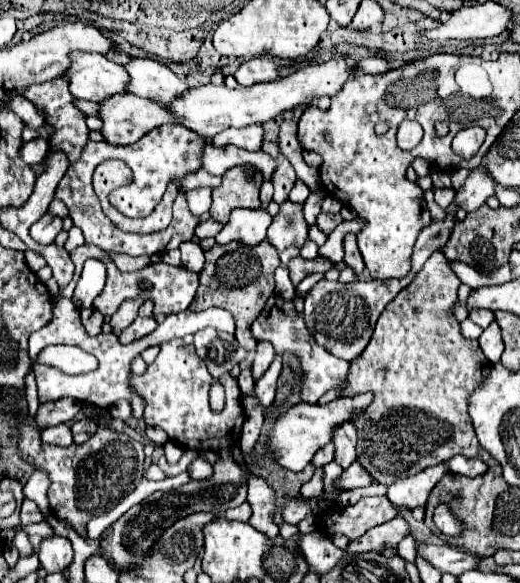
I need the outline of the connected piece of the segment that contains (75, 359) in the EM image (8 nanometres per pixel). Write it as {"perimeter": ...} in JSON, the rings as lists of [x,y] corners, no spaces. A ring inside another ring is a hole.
{"perimeter":[[[48,346],[40,352],[38,362],[71,375],[90,372],[98,367],[97,359],[75,346]]]}

